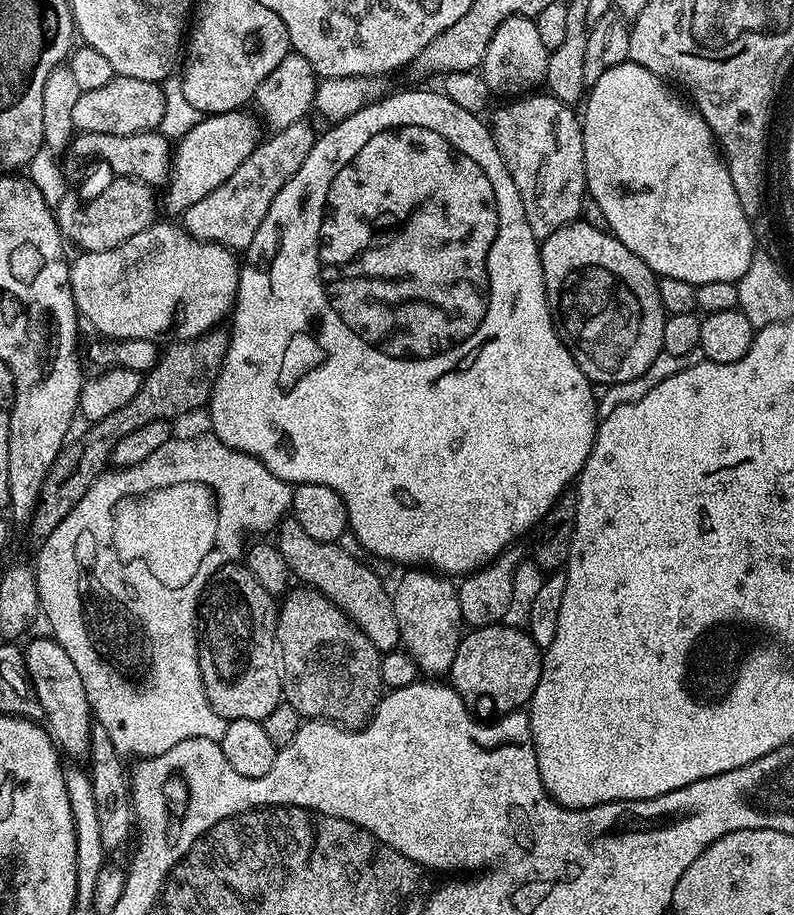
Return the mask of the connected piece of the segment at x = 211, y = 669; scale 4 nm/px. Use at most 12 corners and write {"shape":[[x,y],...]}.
{"shape":[[240,562],[198,605],[208,704],[263,722],[282,703],[277,601]]}

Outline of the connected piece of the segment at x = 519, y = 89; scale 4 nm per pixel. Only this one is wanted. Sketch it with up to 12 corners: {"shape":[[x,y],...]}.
{"shape":[[530,16],[494,30],[482,75],[497,97],[544,84],[549,50]]}

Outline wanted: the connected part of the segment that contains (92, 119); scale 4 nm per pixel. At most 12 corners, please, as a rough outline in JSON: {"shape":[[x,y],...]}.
{"shape":[[115,75],[80,93],[77,133],[159,129],[157,81]]}

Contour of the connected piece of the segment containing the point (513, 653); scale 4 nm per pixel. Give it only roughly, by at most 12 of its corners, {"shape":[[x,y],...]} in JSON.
{"shape":[[505,623],[465,631],[450,683],[477,718],[529,703],[542,650]]}

